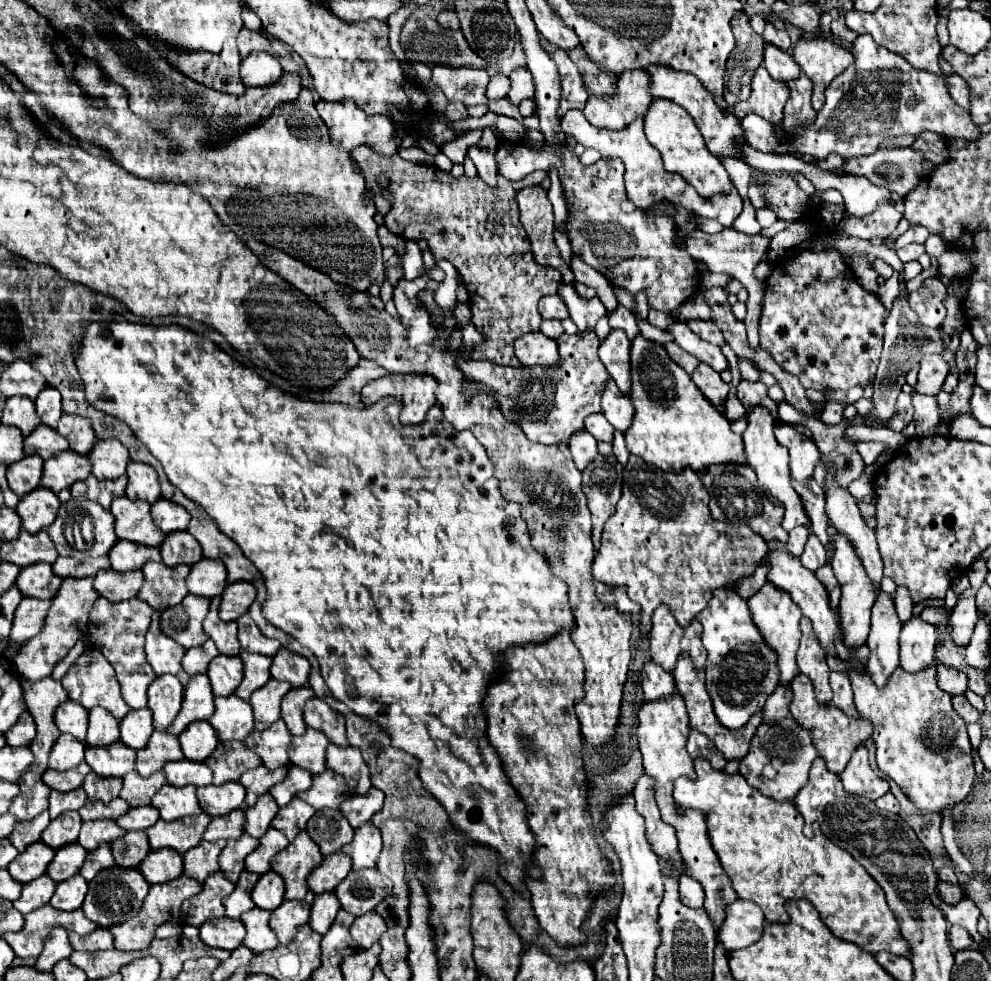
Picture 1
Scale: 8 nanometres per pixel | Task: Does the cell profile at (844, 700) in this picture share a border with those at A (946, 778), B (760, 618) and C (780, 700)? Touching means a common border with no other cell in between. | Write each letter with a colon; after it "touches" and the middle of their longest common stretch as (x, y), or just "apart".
A: touches (853, 695)
B: apart
C: apart

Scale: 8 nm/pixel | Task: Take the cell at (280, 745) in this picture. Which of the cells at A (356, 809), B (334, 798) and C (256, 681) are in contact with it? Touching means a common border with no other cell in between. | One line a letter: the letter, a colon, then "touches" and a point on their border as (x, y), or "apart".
A: apart
B: apart
C: apart

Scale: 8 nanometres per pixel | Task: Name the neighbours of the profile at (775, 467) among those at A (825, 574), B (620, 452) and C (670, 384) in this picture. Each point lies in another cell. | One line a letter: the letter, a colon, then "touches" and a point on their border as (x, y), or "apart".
A: apart
B: apart
C: touches (743, 450)

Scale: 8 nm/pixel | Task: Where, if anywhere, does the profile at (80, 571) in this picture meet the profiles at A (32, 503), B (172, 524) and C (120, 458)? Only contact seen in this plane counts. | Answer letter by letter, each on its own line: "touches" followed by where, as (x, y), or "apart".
A: apart
B: apart
C: apart

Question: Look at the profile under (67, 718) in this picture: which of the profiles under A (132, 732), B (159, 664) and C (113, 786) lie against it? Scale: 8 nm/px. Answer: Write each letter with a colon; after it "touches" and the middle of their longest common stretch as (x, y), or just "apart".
A: apart
B: apart
C: apart

